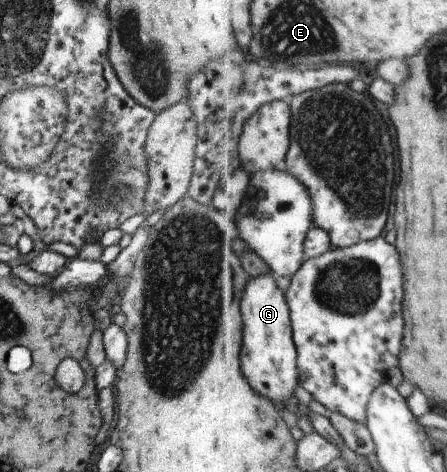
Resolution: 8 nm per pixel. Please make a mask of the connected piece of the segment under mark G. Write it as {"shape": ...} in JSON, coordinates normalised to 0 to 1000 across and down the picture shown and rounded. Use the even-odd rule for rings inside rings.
{"shape":[[[615,583],[557,591],[548,631],[541,633],[548,680],[546,742],[539,746],[541,792],[559,818],[611,852],[640,847],[667,818],[667,742],[658,725],[655,678],[647,638],[617,602]]]}

